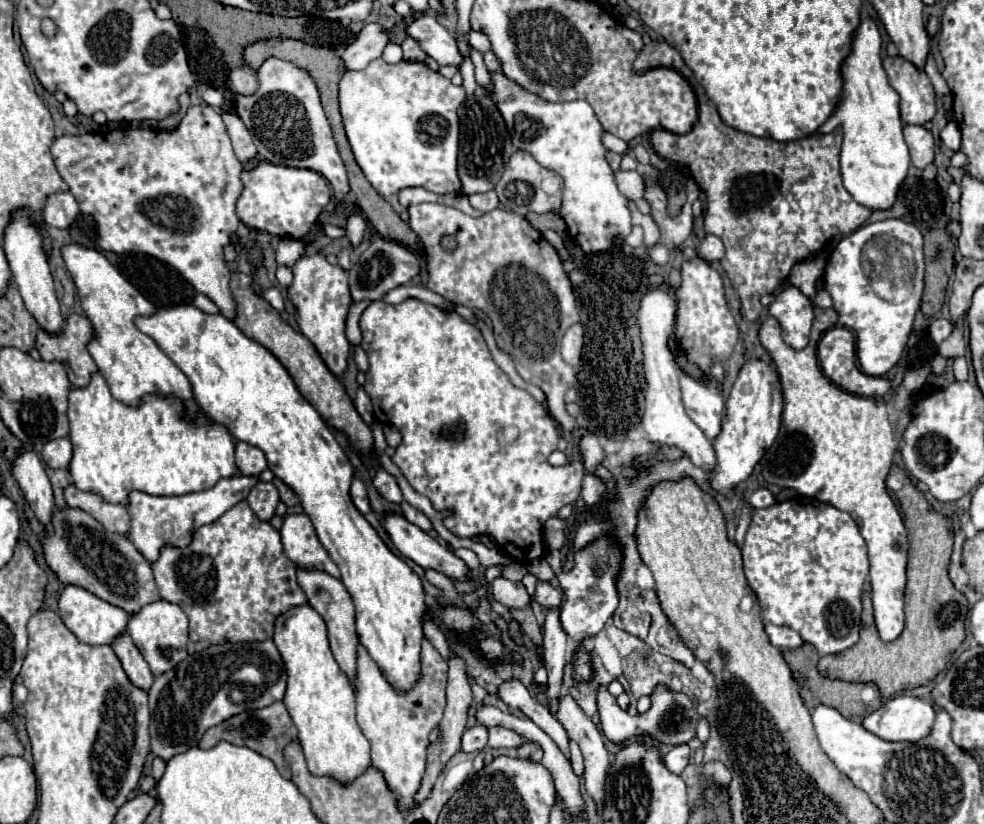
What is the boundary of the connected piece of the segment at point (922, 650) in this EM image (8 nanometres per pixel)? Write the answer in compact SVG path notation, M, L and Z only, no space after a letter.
M890 468L886 486L894 496L908 530L908 582L904 594L906 628L894 642L884 644L878 638L878 630L874 626L870 594L864 590L858 644L840 654L822 656L818 662L818 672L826 678L838 678L844 682L874 682L880 694L884 698L890 698L902 690L930 684L946 668L952 654L964 642L968 602L960 592L956 592L948 578L948 562L954 544L952 522L928 506L926 498L912 486L908 474L902 468Z

